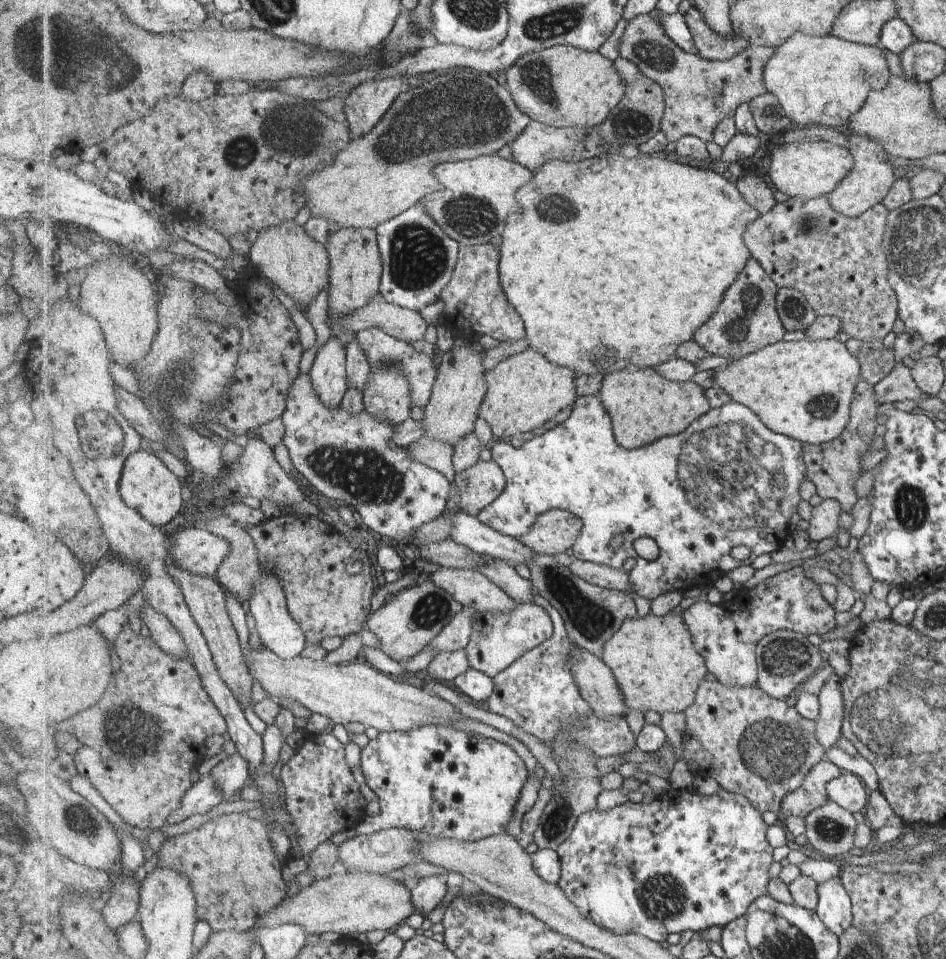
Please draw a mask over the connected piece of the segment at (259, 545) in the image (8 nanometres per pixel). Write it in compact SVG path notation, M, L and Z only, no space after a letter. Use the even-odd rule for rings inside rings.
M289 514L282 515L278 518L265 519L258 526L246 526L249 531L249 536L251 536L253 542L255 543L258 559L260 562L260 567L263 571L271 570L279 580L281 580L281 586L283 586L283 590L285 590L287 604L289 604L289 610L291 610L291 615L297 622L306 635L306 644L319 644L328 637L340 637L344 640L349 637L351 634L361 633L362 631L367 629L368 619L372 616L371 611L371 598L373 598L373 594L375 594L375 578L373 578L373 570L371 570L371 560L370 551L361 551L360 549L356 549L350 544L350 541L341 535L333 526L327 526L325 522L321 522L319 518L316 517L306 517L305 515L300 516L298 514ZM361 561L363 564L361 572L359 574L351 574L349 572L349 568L347 568L348 562Z

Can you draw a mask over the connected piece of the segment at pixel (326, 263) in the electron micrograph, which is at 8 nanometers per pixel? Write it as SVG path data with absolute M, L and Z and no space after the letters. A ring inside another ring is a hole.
M293 219L258 233L249 256L252 268L269 279L306 311L325 287L330 286L331 258L326 245L307 234Z

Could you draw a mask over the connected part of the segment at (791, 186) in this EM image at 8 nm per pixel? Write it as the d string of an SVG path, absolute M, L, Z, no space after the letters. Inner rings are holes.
M795 142L779 144L770 156L769 178L773 187L791 197L817 199L828 196L853 171L852 152L833 142Z

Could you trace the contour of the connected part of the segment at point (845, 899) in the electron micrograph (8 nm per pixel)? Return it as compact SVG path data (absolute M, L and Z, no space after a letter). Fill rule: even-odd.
M836 878L818 884L818 894L820 900L817 914L833 934L843 936L853 925L853 906L849 892Z

